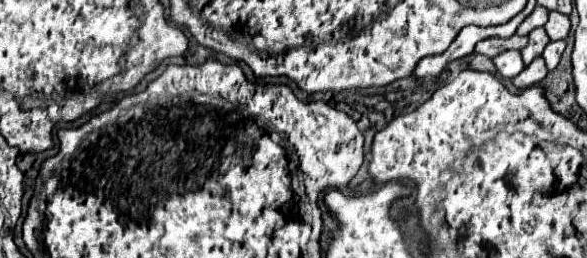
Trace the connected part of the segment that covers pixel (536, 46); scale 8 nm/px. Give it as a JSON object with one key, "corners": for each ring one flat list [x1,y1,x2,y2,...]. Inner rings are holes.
{"corners":[[543,27,535,29,535,31,529,35,529,45,521,51,525,65,531,65,531,61,543,53,543,49,547,47,547,43,549,43,549,41,551,41,551,39,547,37,547,33,545,33,545,29,543,29]]}

